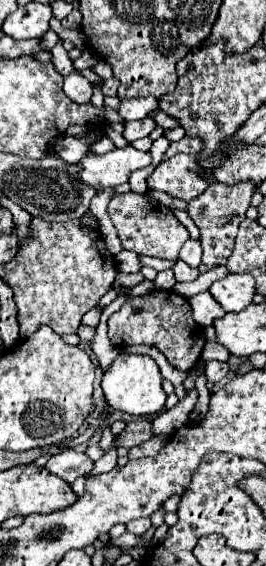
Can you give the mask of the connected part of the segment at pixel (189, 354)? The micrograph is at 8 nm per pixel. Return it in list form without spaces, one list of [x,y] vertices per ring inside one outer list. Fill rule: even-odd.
[[[150,290],[144,296],[128,298],[128,302],[124,302],[124,306],[108,318],[108,338],[118,348],[134,344],[154,346],[168,358],[174,368],[184,372],[198,364],[206,344],[204,328],[198,324],[194,326],[188,300],[174,290]]]

